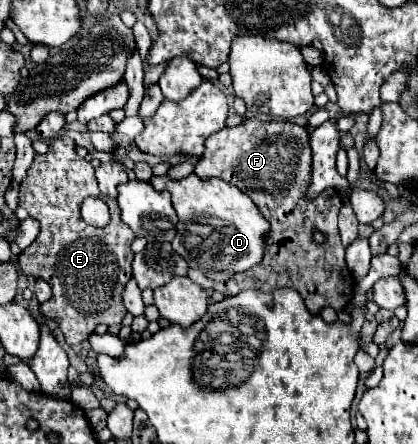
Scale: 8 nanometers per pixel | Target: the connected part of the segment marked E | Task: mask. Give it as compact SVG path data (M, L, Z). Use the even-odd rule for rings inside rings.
M68 137L54 139L47 154L35 156L19 188L19 206L23 206L31 218L41 222L41 232L35 242L19 254L19 270L49 282L53 296L41 304L41 312L59 324L69 346L85 342L89 332L99 324L121 324L127 314L121 294L131 278L131 242L135 240L133 232L121 222L117 202L101 196L93 166L75 154L75 147L75 142ZM89 196L107 202L111 222L105 228L95 228L83 222L81 202Z

